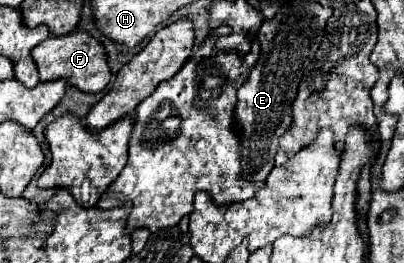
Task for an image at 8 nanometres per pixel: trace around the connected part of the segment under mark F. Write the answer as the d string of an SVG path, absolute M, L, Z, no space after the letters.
M75 29L61 37L47 37L31 51L33 61L37 63L41 81L53 81L53 79L67 79L69 85L85 91L85 93L97 93L107 87L111 79L111 69L107 63L107 51L105 47L91 37L83 29Z

